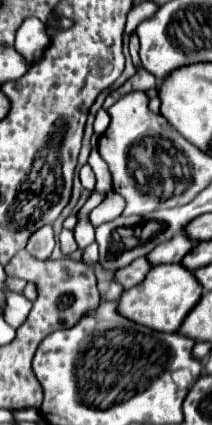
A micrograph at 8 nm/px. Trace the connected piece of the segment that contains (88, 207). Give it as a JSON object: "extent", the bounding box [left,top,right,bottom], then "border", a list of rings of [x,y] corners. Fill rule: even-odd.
{"extent":[74,191,104,249],"border":[[[94,191],[92,197],[84,203],[84,207],[78,211],[78,225],[76,225],[76,229],[74,229],[74,237],[76,237],[76,243],[78,243],[80,249],[86,249],[86,247],[94,241],[94,225],[90,223],[88,215],[90,215],[90,211],[92,211],[96,205],[102,203],[102,199],[104,199],[104,195]],[[94,197],[98,197],[98,199],[94,199]]]}

